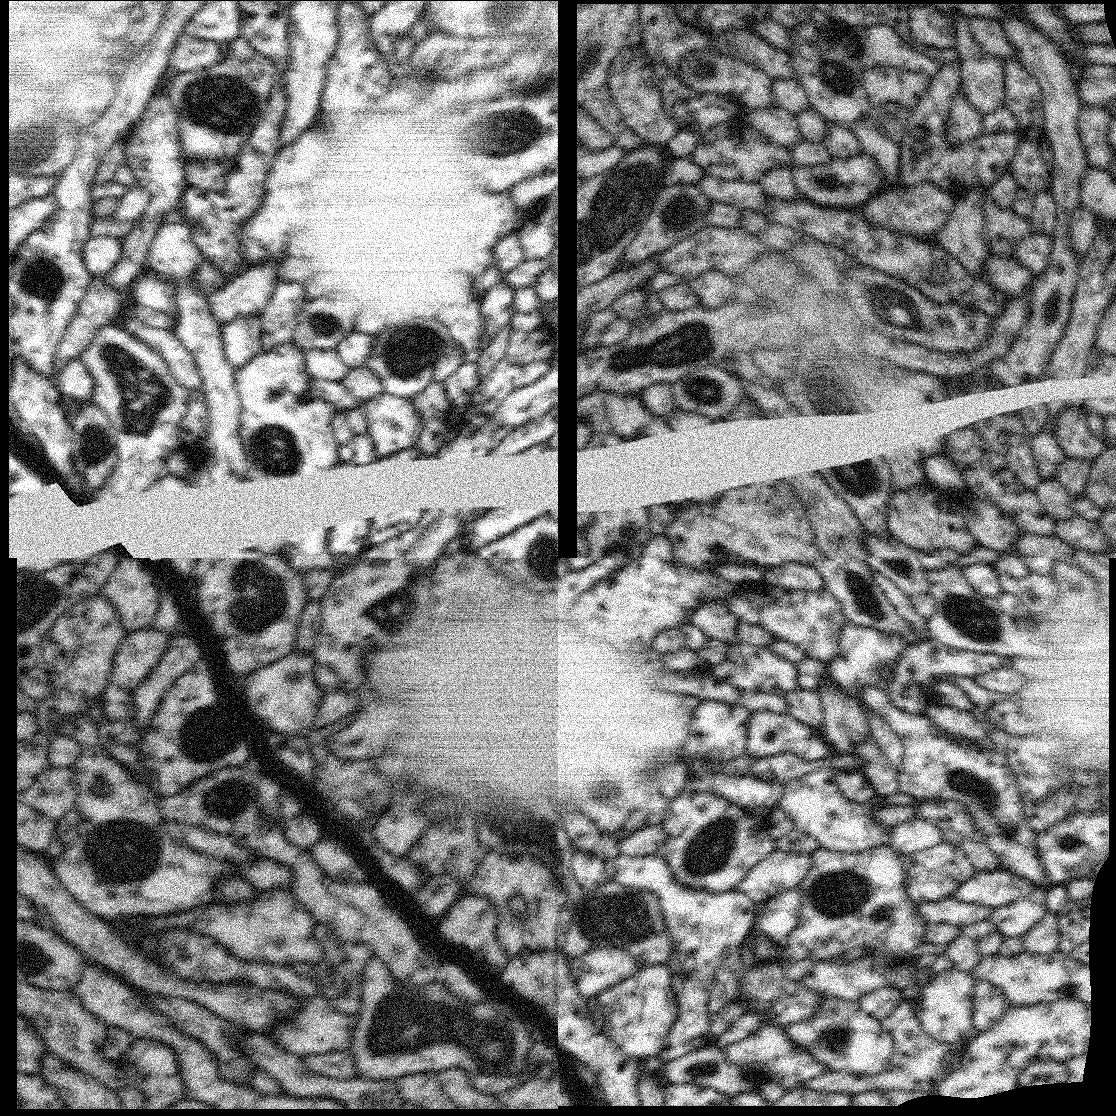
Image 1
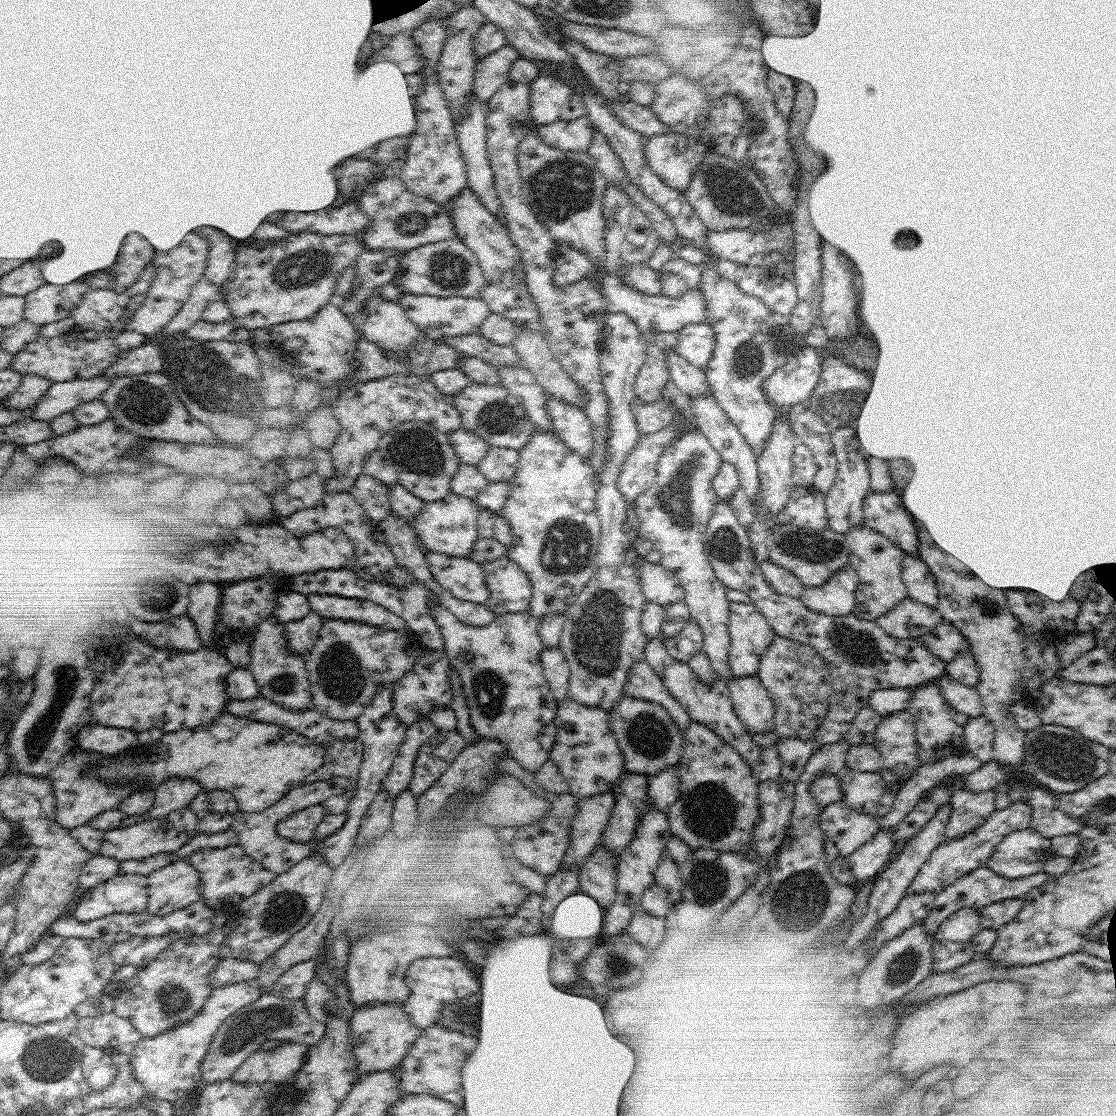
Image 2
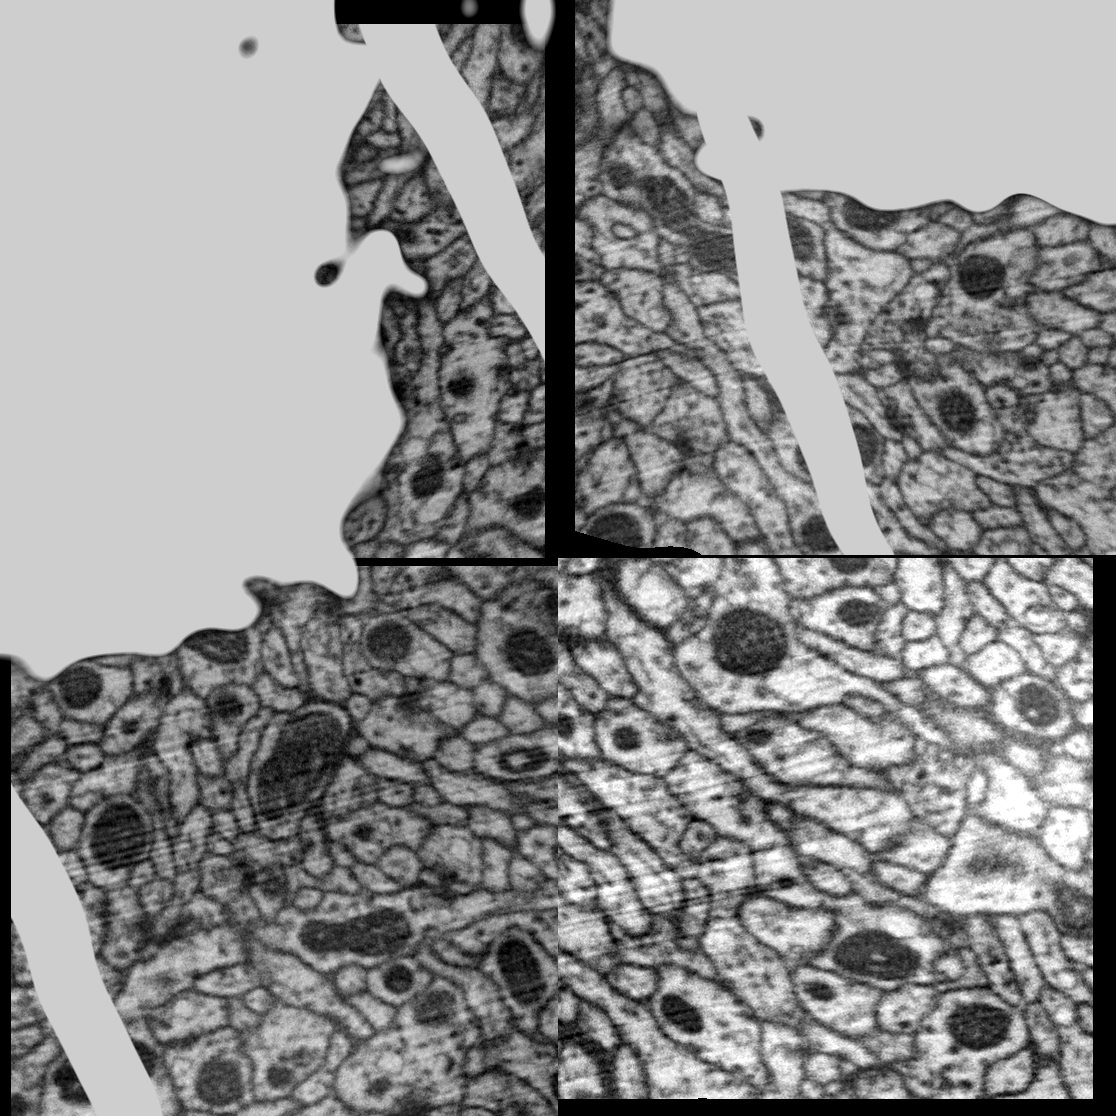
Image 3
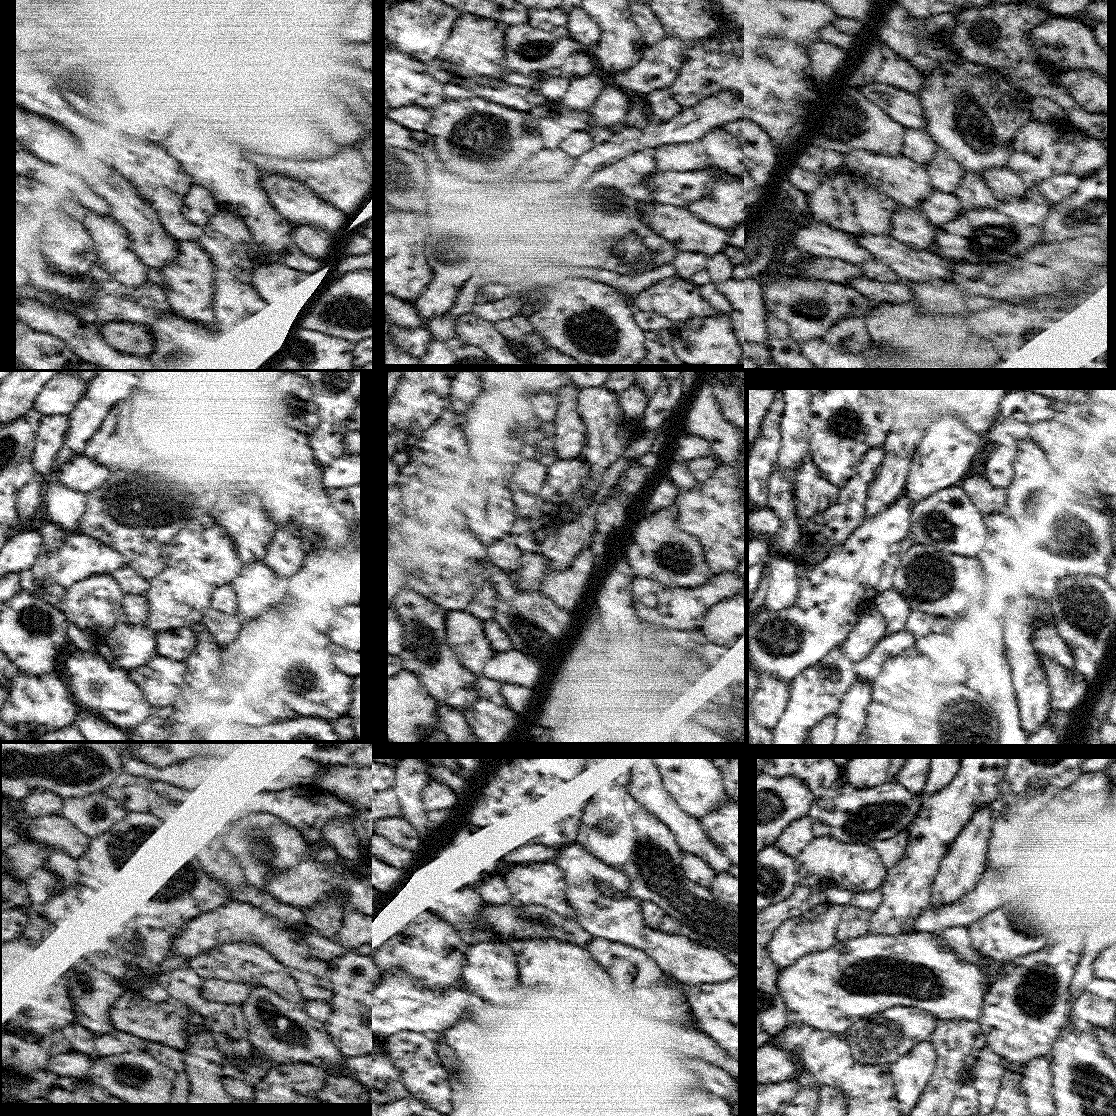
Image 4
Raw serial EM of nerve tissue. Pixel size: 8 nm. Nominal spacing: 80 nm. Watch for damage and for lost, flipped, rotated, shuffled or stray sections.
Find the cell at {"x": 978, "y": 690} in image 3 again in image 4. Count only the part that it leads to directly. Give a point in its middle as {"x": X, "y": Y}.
{"x": 400, "y": 834}

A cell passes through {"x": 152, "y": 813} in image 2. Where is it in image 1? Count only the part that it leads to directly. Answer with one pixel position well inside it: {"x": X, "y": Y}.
{"x": 717, "y": 623}

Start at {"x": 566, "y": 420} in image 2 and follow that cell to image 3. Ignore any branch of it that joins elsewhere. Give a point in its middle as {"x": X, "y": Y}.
{"x": 447, "y": 305}

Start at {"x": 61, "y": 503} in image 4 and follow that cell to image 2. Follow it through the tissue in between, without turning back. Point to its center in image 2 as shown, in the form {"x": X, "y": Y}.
{"x": 947, "y": 642}

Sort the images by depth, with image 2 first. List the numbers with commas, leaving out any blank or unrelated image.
2, 1, 3, 4

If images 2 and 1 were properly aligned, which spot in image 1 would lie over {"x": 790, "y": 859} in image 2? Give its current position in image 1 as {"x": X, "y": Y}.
{"x": 125, "y": 805}

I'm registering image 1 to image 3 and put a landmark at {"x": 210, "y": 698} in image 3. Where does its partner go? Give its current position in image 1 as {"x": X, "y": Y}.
{"x": 498, "y": 195}

